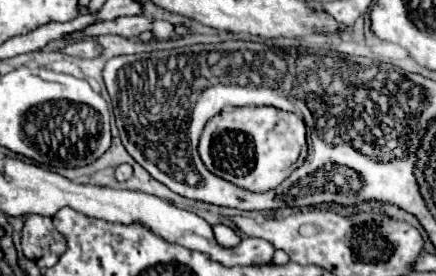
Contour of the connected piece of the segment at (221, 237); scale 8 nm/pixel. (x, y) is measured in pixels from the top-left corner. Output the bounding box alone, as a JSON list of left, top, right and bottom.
[213,224,239,248]

